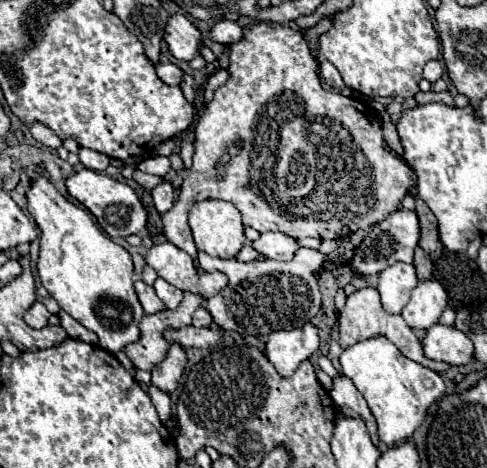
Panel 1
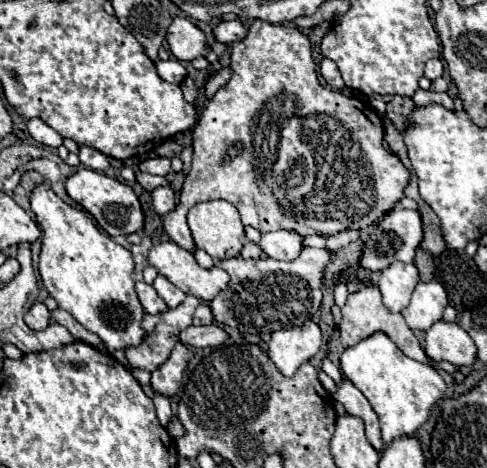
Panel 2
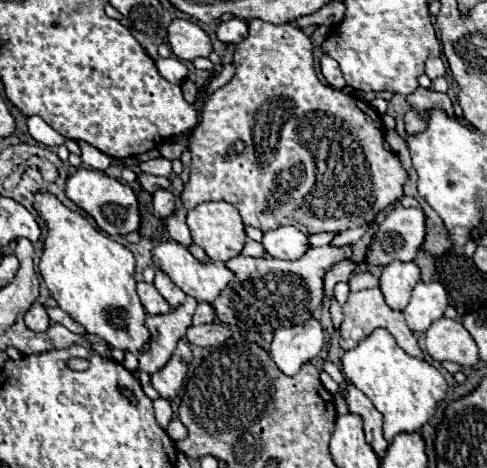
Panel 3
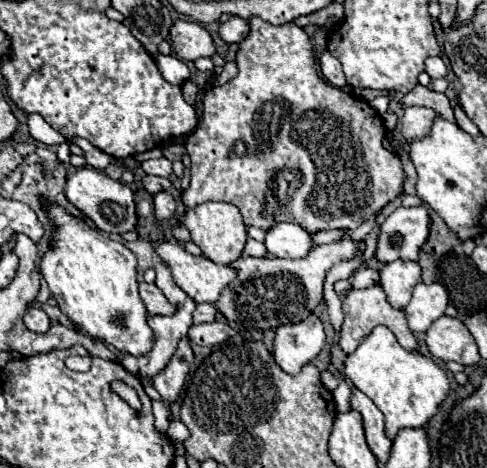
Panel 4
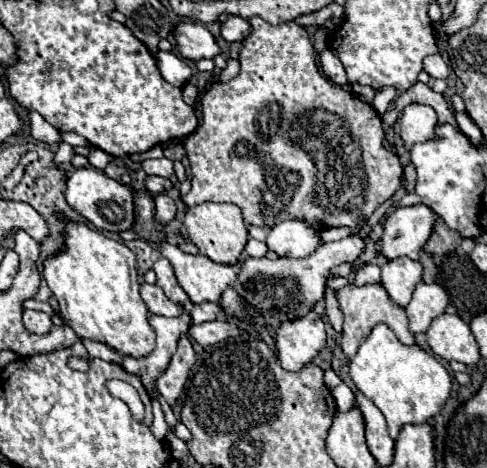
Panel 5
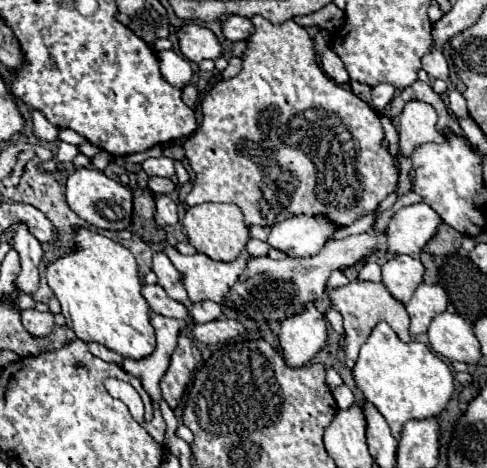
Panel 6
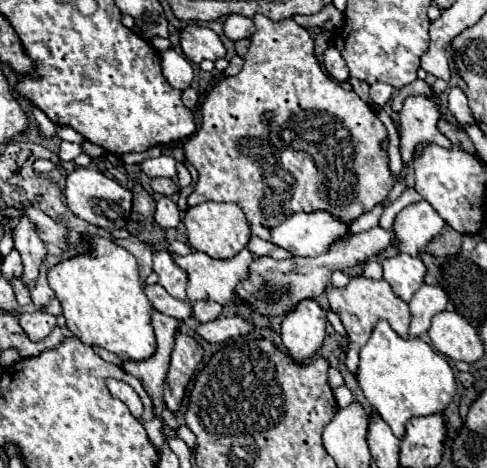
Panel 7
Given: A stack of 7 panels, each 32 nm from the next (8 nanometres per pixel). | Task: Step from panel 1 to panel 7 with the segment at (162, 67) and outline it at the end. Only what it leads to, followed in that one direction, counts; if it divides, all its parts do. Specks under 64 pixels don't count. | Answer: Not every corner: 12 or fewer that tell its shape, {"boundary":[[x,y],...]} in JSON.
{"boundary":[[172,48],[162,52],[162,72],[170,86],[188,88],[190,62]]}

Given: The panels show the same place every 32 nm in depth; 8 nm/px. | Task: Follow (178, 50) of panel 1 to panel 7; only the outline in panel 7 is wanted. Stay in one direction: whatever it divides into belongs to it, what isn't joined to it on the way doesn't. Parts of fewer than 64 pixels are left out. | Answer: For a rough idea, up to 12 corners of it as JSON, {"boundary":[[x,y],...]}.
{"boundary":[[186,26],[180,46],[192,62],[218,60],[226,48],[206,26]]}

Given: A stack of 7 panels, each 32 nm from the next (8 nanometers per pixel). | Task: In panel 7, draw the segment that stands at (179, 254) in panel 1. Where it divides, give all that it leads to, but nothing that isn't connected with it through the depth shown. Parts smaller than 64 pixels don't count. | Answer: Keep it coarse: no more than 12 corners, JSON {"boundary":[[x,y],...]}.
{"boundary":[[242,248],[232,260],[204,252],[172,256],[188,280],[190,302],[236,302],[254,254]]}

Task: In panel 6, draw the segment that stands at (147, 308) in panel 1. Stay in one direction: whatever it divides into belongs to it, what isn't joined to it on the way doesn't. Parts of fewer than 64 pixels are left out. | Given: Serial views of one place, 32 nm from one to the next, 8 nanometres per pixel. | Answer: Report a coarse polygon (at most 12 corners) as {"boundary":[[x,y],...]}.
{"boundary":[[144,284],[142,294],[162,316],[188,318],[188,308],[160,288]]}

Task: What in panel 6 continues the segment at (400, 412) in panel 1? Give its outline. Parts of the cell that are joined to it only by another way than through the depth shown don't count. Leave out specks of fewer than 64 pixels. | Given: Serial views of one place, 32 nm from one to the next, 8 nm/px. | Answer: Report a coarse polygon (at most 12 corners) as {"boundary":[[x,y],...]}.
{"boundary":[[378,322],[352,374],[394,438],[438,416],[450,366]]}

